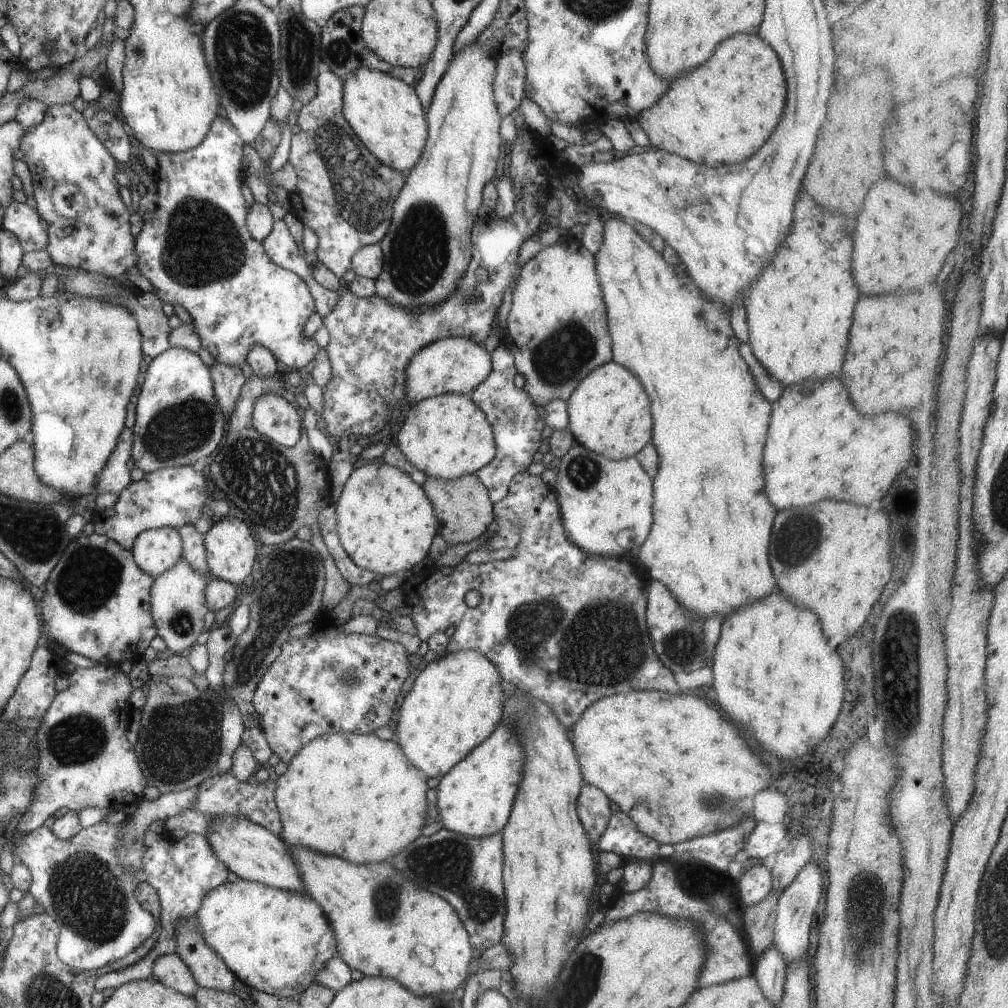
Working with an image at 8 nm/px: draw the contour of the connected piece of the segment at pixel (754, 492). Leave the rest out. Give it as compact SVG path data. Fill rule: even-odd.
M611 218L602 225L602 243L599 250L594 254L595 270L600 282L602 299L606 306L606 321L610 334L612 360L624 366L633 374L637 374L639 382L643 384L647 396L649 396L650 413L653 416L653 446L659 454L659 470L653 478L652 490L652 523L645 540L635 549L637 562L643 566L643 577L646 580L658 580L662 582L675 597L681 606L690 611L693 610L703 620L706 616L721 615L724 617L737 606L743 606L747 602L753 602L757 598L767 596L775 582L773 574L767 562L767 546L769 546L769 532L771 532L771 520L775 516L775 508L769 504L763 492L763 472L761 472L761 456L763 456L763 444L770 421L770 402L761 396L755 388L756 384L752 374L749 374L747 363L739 356L737 350L739 340L733 335L729 327L730 312L716 302L708 299L694 284L688 275L685 265L679 261L675 266L667 264L667 261L648 242L645 242L639 233L631 226L630 222Z

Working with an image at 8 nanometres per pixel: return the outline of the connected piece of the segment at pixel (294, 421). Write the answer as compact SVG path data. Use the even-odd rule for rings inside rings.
M267 393L253 403L252 425L260 435L290 447L298 441L302 429L300 412L284 397Z

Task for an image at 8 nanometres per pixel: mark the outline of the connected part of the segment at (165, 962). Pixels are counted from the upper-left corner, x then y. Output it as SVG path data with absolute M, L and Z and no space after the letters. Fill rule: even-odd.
M176 953L159 955L152 962L151 974L157 982L184 995L192 996L199 987L187 965Z

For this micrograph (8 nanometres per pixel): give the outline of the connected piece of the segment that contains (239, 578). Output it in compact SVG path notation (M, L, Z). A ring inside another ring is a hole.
M223 517L217 519L204 534L204 549L208 571L216 579L226 580L236 587L249 576L251 569L255 567L257 551L255 540L245 522L235 517Z

